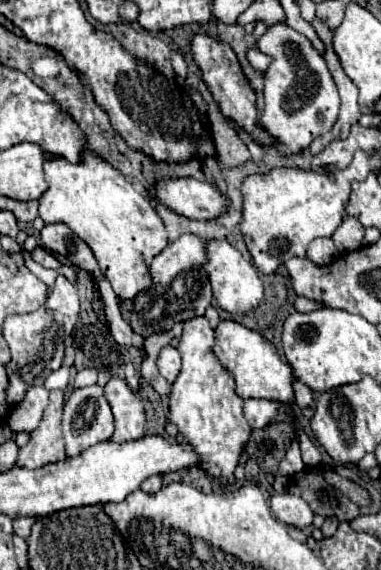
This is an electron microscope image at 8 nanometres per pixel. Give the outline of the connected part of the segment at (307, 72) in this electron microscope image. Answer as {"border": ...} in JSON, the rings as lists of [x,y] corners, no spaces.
{"border":[[[277,23],[277,25],[267,27],[267,31],[257,39],[257,49],[261,53],[273,57],[269,63],[269,69],[265,71],[265,109],[263,109],[259,123],[277,139],[275,149],[279,153],[283,153],[283,155],[301,153],[303,149],[309,147],[309,143],[315,137],[327,133],[333,127],[333,123],[337,121],[337,113],[339,113],[337,85],[327,69],[323,55],[313,49],[311,41],[305,35],[297,33],[287,23]]]}

